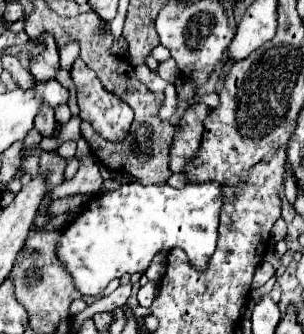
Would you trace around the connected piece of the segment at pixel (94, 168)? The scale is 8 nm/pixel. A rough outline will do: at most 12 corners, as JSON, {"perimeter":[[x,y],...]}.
{"perimeter":[[84,156],[72,180],[50,190],[50,200],[92,196],[104,178],[100,162]]}

